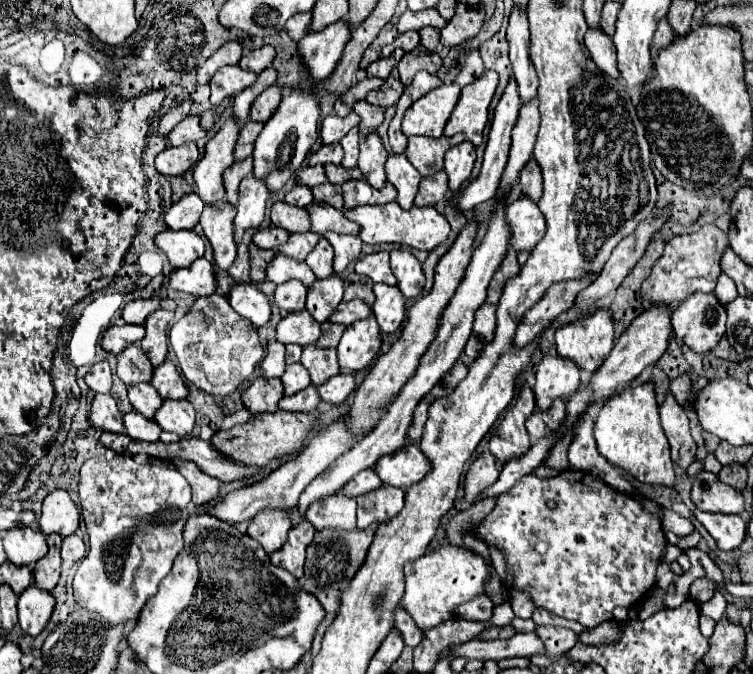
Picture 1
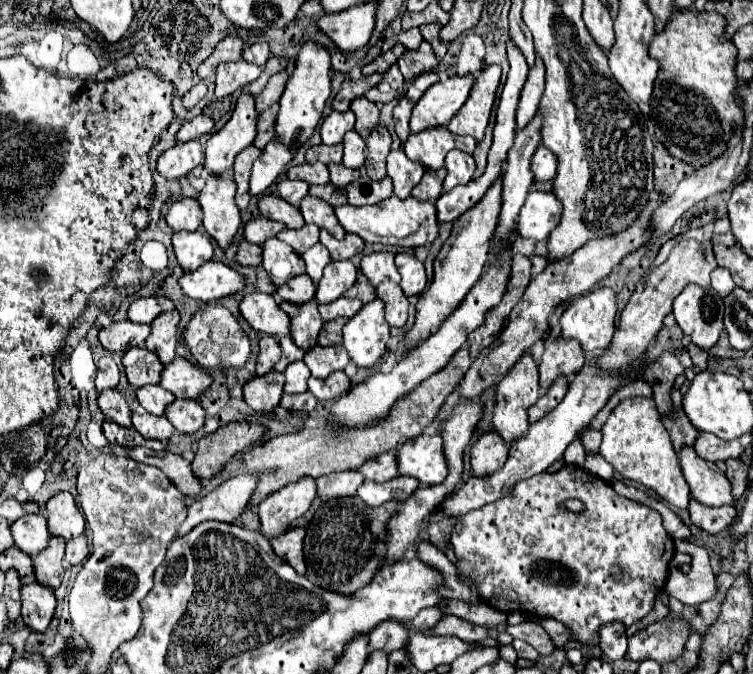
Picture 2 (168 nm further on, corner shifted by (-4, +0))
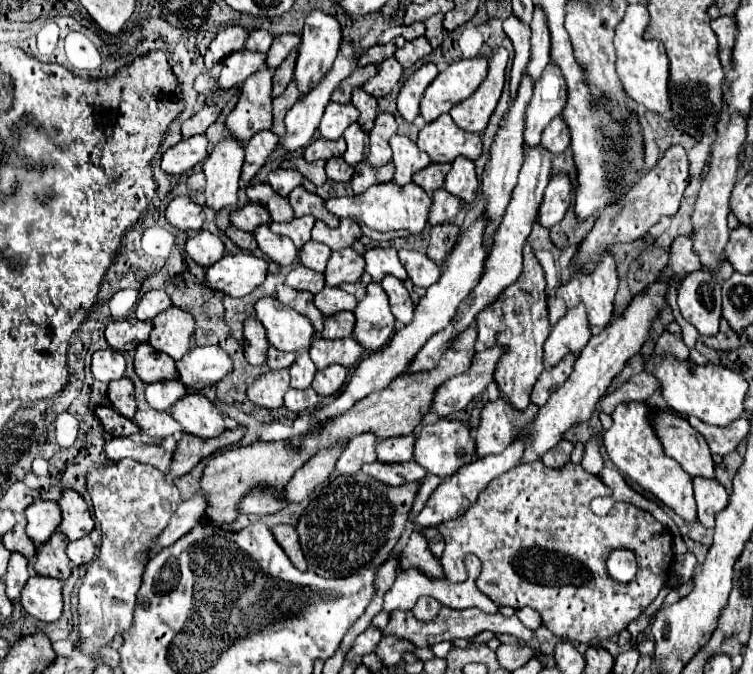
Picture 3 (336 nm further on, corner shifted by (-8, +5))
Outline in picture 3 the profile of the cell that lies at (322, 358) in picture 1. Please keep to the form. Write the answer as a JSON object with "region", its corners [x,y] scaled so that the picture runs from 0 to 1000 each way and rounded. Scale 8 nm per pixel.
{"region":[[[465,500],[465,503],[417,503],[412,512],[412,530],[417,536],[417,542],[422,547],[433,547],[444,539],[457,542],[457,545],[467,545],[478,536],[478,530],[483,527],[481,515]]]}

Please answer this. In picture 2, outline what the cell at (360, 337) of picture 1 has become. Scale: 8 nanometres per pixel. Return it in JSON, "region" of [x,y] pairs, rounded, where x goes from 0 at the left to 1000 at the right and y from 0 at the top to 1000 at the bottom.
{"region":[[[505,442],[483,451],[457,484],[457,516],[481,546],[491,546],[507,531],[515,504],[518,484],[510,472],[510,448]]]}

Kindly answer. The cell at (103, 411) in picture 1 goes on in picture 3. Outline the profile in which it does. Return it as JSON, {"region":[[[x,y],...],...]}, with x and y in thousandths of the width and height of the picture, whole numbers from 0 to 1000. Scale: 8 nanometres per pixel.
{"region":[[[170,559],[154,562],[154,565],[143,568],[143,592],[146,592],[149,604],[151,604],[159,616],[165,616],[165,619],[170,619],[170,622],[178,619],[178,613],[181,613],[178,571],[175,571],[175,565],[173,565]]]}

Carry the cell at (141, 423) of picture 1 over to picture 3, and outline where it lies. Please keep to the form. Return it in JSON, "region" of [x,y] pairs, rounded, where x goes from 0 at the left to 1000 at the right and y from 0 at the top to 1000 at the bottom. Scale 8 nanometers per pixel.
{"region":[[[199,604],[183,607],[178,625],[189,642],[199,645],[207,654],[212,654],[212,651],[218,651],[234,639],[242,639],[242,634],[228,622],[226,613],[215,613],[215,610],[207,610]]]}

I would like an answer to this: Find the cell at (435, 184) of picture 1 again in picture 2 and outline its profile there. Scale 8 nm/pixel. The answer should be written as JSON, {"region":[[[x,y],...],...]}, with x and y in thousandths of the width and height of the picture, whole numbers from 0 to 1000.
{"region":[[[584,249],[584,252],[566,252],[563,264],[558,267],[558,273],[552,273],[552,279],[547,282],[547,291],[552,291],[555,297],[579,300],[582,291],[587,288],[590,261],[592,261],[592,249]]]}

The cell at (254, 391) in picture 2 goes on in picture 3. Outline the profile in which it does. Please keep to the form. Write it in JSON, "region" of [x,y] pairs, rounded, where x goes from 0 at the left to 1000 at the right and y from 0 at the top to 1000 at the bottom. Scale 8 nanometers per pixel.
{"region":[[[382,547],[356,550],[345,559],[340,559],[337,568],[329,574],[329,592],[345,604],[369,607],[377,598],[375,589],[382,574],[385,574]]]}

